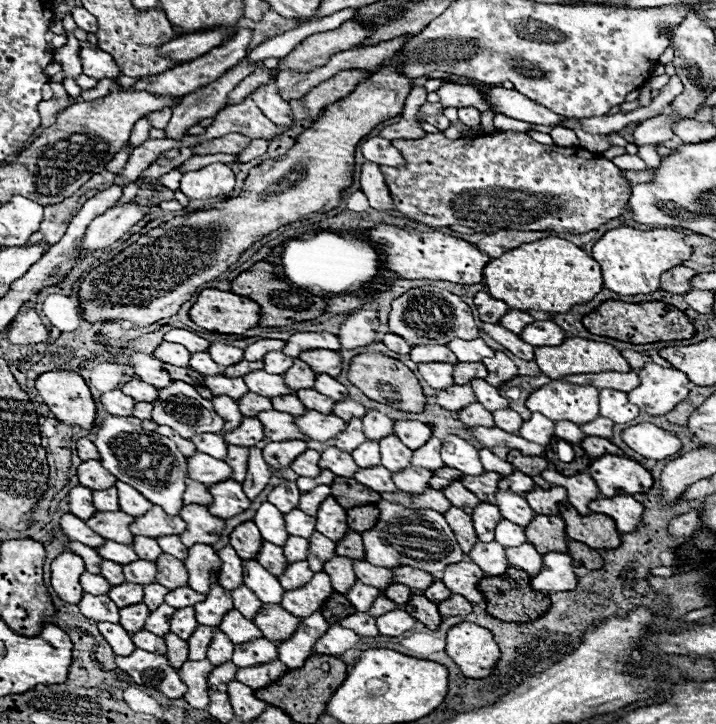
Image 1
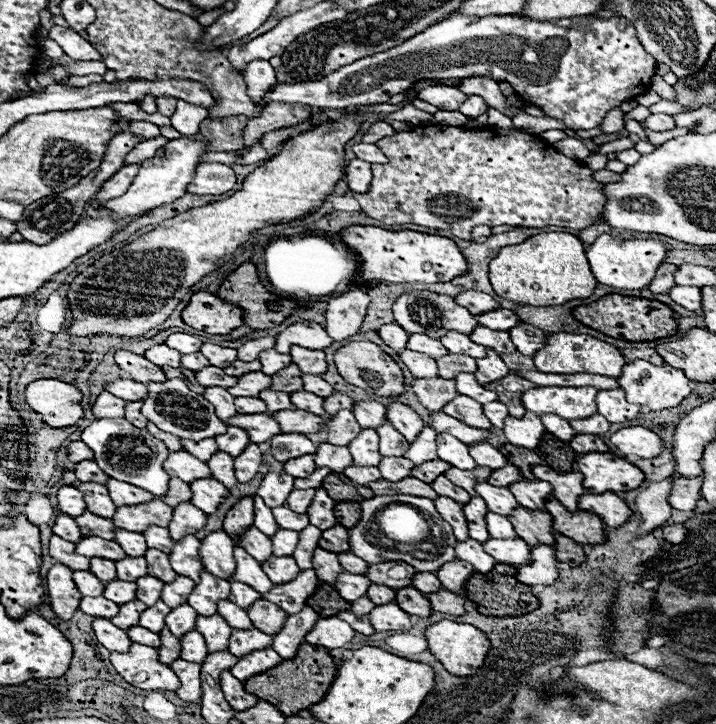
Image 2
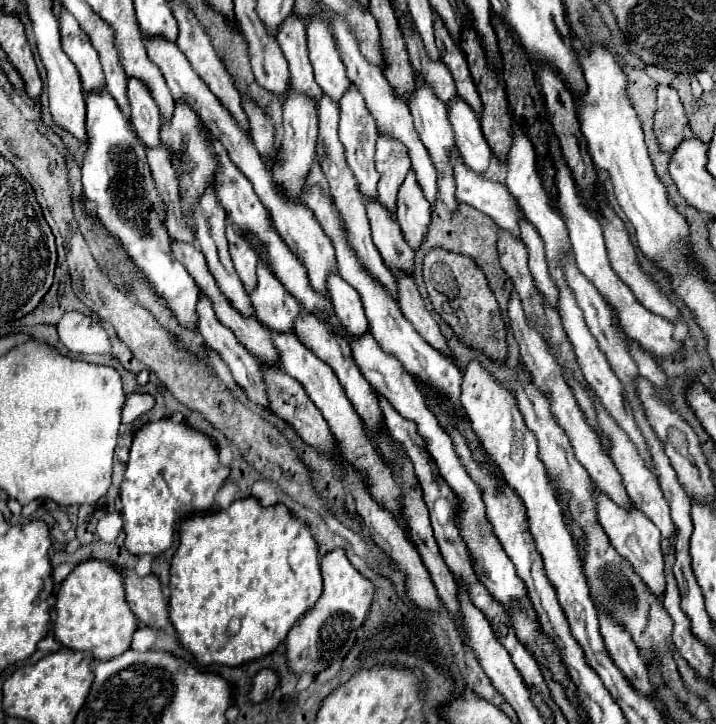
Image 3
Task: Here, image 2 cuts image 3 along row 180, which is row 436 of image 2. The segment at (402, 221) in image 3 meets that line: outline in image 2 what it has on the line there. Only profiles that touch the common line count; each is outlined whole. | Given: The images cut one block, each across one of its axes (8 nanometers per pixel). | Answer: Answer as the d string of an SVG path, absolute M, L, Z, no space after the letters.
M392 402L388 406L386 418L408 442L414 442L416 434L420 434L420 430L424 428L422 418L412 408L408 408L406 404L400 404L400 402Z

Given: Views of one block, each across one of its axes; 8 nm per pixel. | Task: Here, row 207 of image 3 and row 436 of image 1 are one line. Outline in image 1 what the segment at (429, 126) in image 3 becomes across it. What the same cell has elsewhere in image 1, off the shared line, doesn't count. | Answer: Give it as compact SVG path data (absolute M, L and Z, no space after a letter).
M446 436L442 440L442 460L446 466L456 468L468 476L484 474L486 470L480 466L478 450L458 436Z

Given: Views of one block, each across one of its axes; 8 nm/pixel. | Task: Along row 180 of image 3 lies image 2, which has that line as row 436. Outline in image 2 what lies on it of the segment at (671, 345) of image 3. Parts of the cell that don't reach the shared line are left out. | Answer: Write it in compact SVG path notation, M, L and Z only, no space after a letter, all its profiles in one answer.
M546 414L546 416L542 416L542 422L544 422L544 426L546 426L546 430L548 430L550 434L554 434L556 438L560 438L560 440L564 440L564 442L570 442L570 440L576 436L576 432L572 430L570 422L564 420L564 418L560 418L560 416L556 416L556 414Z

